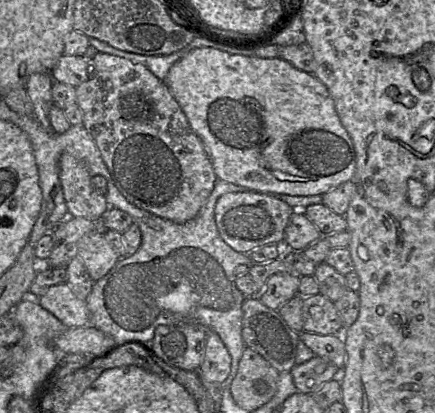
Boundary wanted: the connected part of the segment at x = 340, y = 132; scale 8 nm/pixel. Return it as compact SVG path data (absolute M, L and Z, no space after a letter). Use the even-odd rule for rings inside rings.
M213 47L190 51L170 68L165 80L171 94L180 105L192 130L201 140L218 179L240 185L248 190L272 195L310 196L323 195L343 182L352 179L356 169L356 152L353 141L341 123L334 102L326 86L312 73L295 68L282 58L261 58L231 54Z

